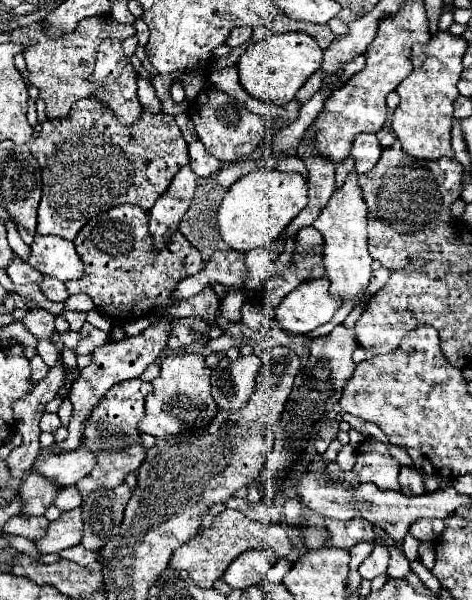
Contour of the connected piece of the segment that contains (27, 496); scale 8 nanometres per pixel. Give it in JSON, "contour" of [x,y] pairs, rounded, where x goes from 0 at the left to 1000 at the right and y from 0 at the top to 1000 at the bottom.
{"contour":[[[74,778],[49,792],[44,815],[40,815],[40,832],[49,835],[44,852],[36,855],[40,862],[83,862],[117,838],[117,828],[125,825],[133,812],[121,805],[104,802],[100,795],[83,792]]]}

